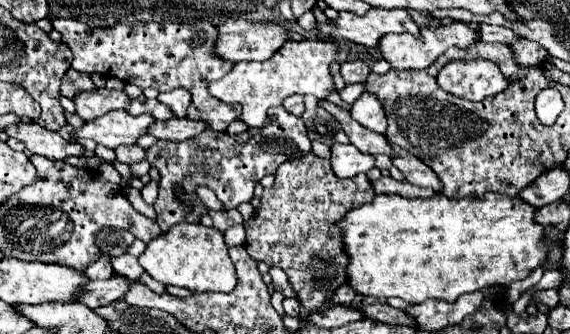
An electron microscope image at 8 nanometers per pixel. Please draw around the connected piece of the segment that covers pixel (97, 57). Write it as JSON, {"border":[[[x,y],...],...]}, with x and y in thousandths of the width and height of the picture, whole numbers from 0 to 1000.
{"border":[[[93,54],[93,84],[107,96],[107,126],[128,150],[128,204],[149,222],[174,216],[181,228],[202,228],[216,246],[244,263],[272,263],[296,275],[304,263],[328,263],[339,299],[328,326],[328,350],[367,365],[367,383],[395,395],[398,377],[419,353],[423,317],[395,311],[367,281],[367,251],[391,234],[409,210],[409,186],[377,168],[377,132],[384,90],[363,60],[342,72],[307,66],[237,66],[237,72],[198,72],[188,84],[153,78],[128,54]]]}

